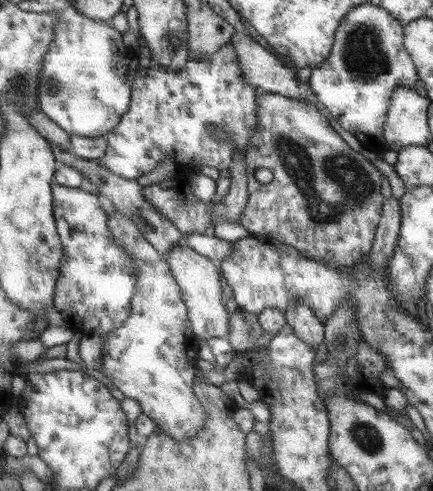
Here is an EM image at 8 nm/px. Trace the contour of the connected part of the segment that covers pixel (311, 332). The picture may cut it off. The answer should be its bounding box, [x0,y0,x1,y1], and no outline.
[285,303,325,348]

